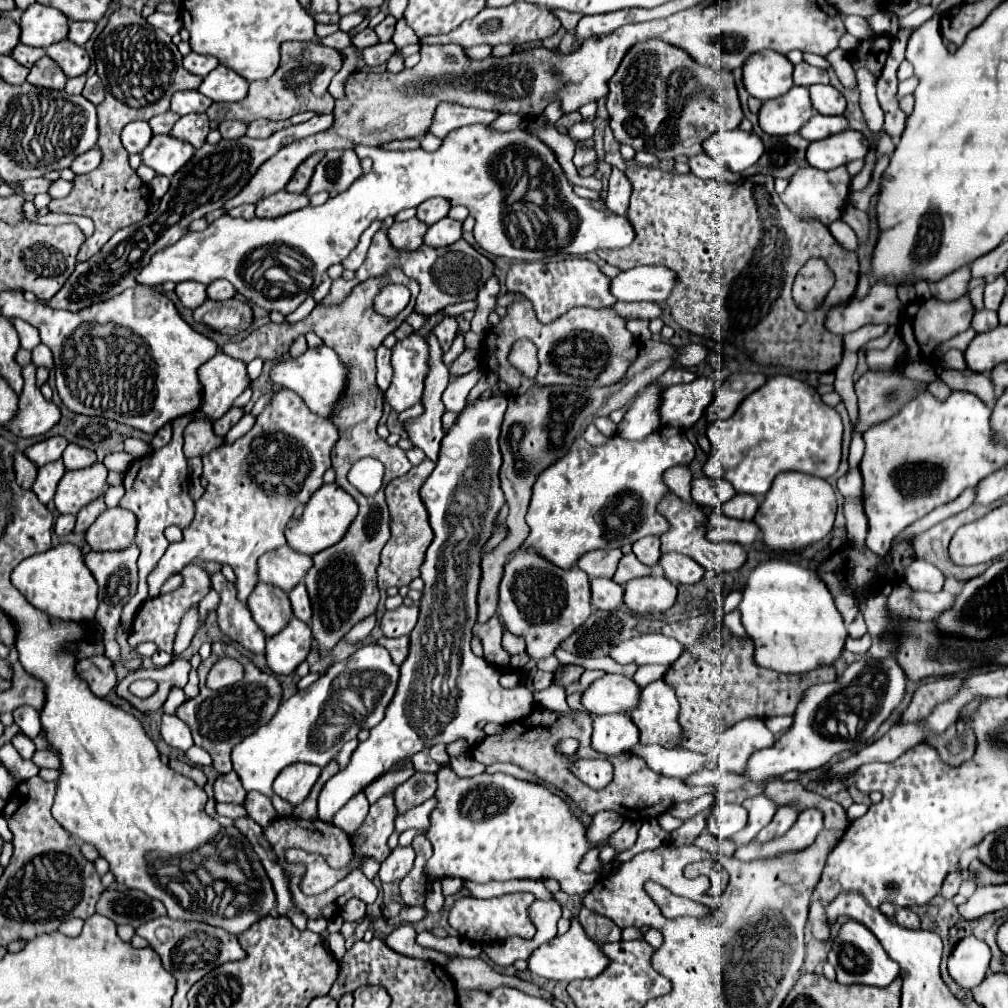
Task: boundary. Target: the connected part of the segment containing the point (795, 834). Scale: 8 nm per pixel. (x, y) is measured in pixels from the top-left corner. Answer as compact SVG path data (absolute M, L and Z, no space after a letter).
M807 808L799 814L797 822L791 826L791 830L787 834L783 834L779 840L771 840L767 844L749 842L745 846L737 846L733 856L737 856L737 860L751 862L751 860L757 860L759 856L797 852L797 850L809 848L821 830L823 830L823 812L817 808Z

